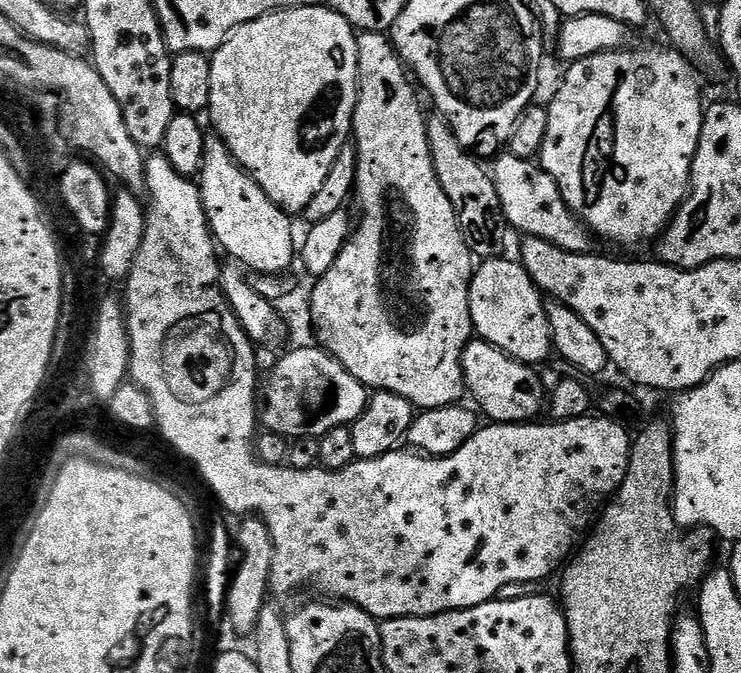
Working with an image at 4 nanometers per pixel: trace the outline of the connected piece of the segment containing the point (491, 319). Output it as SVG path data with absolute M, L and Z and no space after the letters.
M504 259L483 261L473 271L472 284L468 287L472 327L479 339L493 344L506 355L513 356L523 364L540 366L554 352L545 297L523 264L515 259Z

